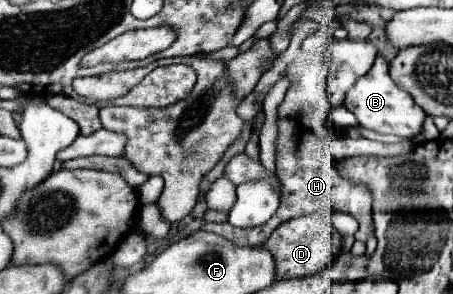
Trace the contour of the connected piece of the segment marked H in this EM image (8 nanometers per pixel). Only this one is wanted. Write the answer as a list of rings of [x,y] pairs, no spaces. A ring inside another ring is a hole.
[[[298,117],[292,119],[278,119],[278,139],[276,139],[276,173],[282,183],[282,195],[280,195],[280,209],[260,227],[250,227],[250,229],[236,229],[230,223],[206,223],[202,229],[208,232],[218,233],[222,237],[228,237],[236,245],[256,245],[260,247],[270,233],[284,221],[300,215],[308,215],[314,211],[346,211],[350,213],[358,223],[360,223],[360,233],[356,233],[356,239],[366,241],[368,229],[372,225],[372,195],[366,185],[362,183],[352,183],[344,179],[338,171],[338,157],[310,157],[310,151],[300,149],[306,141],[310,141],[312,135],[302,127]],[[334,199],[344,199],[344,201],[334,201]]]

